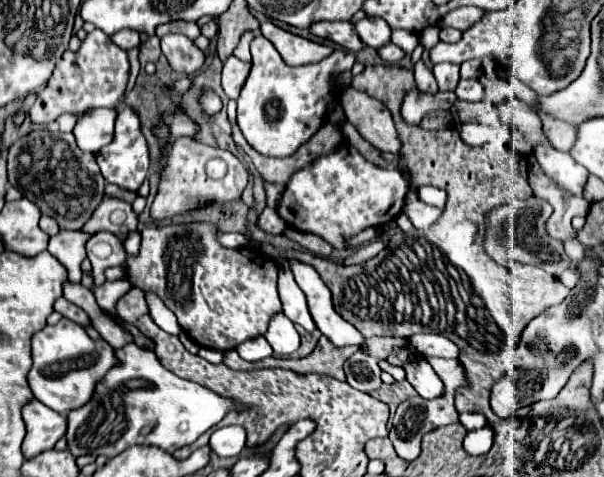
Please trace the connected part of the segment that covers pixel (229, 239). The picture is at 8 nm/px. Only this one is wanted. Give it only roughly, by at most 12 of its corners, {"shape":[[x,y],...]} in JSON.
{"shape":[[221,234],[219,242],[225,248],[241,248],[251,244],[243,234]]}

